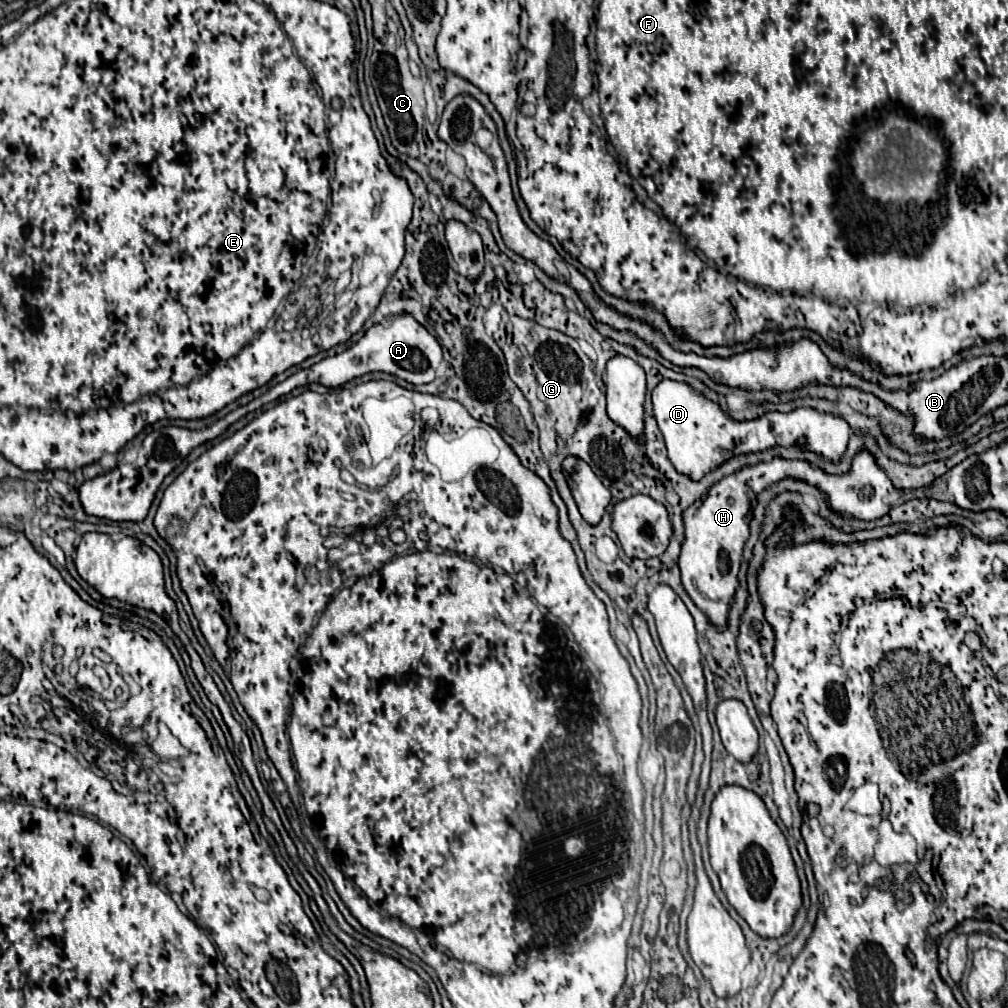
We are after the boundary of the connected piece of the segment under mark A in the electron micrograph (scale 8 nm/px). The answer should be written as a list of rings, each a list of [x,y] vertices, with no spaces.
[[[402,313],[392,317],[392,323],[388,327],[376,323],[374,327],[370,327],[364,337],[354,343],[350,349],[334,355],[334,357],[326,357],[320,363],[312,365],[310,369],[302,369],[294,375],[290,375],[286,381],[276,385],[276,399],[282,395],[288,395],[292,389],[308,385],[308,383],[320,383],[326,387],[338,387],[348,383],[354,377],[360,377],[364,373],[370,371],[384,371],[390,373],[394,377],[400,377],[408,383],[430,383],[436,377],[436,369],[442,361],[442,347],[438,343],[438,339],[424,327],[420,325],[410,313]]]

